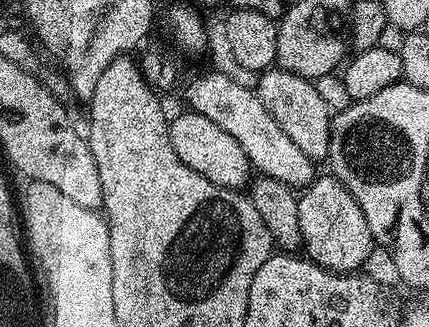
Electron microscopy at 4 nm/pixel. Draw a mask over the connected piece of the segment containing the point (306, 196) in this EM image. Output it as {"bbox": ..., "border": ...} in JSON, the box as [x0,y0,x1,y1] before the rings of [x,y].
{"bbox":[298,175,376,273],"border":[[[333,175],[315,176],[314,180],[301,190],[298,197],[298,230],[302,236],[301,248],[306,248],[303,249],[305,256],[334,273],[353,273],[361,270],[362,264],[370,257],[370,248],[375,248],[376,245],[368,227],[368,219],[364,219],[364,211],[360,211],[360,203],[356,203],[353,195]]]}

